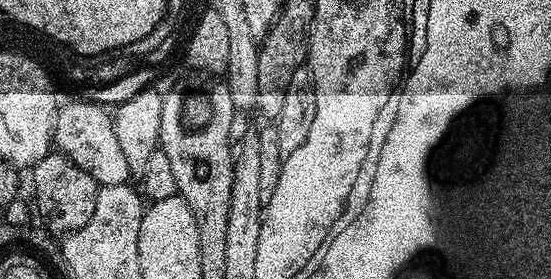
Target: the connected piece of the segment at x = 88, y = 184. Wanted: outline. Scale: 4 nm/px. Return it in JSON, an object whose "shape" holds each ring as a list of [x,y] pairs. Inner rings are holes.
{"shape":[[[57,151],[44,155],[32,166],[34,173],[34,205],[42,216],[41,224],[51,234],[65,235],[84,227],[88,219],[92,219],[92,211],[96,209],[96,195],[100,188],[96,179],[88,175],[76,163],[72,163]]]}

